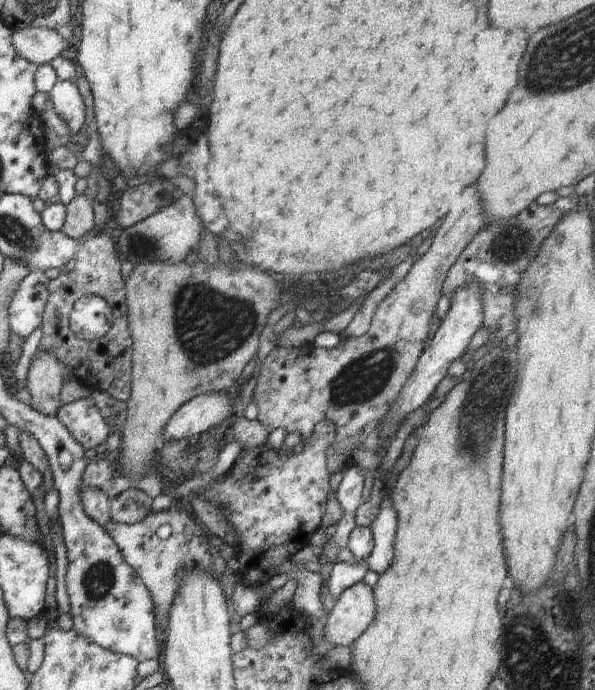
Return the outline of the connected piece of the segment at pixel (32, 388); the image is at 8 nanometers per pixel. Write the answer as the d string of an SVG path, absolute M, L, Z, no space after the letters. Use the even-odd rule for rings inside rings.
M39 350L31 360L26 389L30 393L31 407L46 416L56 415L63 405L60 392L74 370L62 364L56 356L46 350Z

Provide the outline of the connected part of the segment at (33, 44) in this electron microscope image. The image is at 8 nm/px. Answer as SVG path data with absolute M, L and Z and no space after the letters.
M36 27L14 29L10 42L22 58L36 65L51 63L72 45L54 29Z

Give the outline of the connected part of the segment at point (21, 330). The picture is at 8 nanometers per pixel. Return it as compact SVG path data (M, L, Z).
M33 270L26 276L26 278L24 278L24 280L22 280L22 282L20 282L20 284L18 284L14 296L12 296L12 302L10 302L10 308L8 308L9 326L11 331L14 332L14 334L18 334L22 340L26 340L30 337L34 330L43 324L43 314L46 301L48 300L48 293L50 291L47 286L50 284L50 281L51 279L46 276L45 272L42 272L41 270Z

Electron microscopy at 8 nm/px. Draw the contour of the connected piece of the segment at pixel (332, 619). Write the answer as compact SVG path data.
M364 581L349 586L337 598L328 620L320 625L330 646L350 646L368 630L376 616L373 588Z

